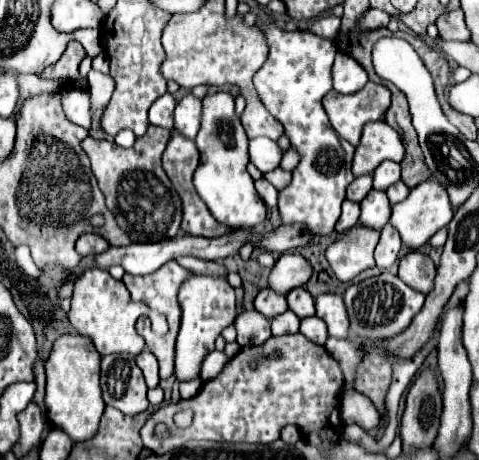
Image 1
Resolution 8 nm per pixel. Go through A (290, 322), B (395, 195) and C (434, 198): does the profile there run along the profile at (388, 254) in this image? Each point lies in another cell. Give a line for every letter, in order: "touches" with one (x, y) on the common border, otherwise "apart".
A: apart
B: apart
C: touches (397, 231)

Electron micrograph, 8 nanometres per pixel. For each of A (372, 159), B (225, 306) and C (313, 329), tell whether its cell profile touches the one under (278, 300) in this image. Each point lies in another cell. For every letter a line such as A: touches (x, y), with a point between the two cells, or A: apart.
A: apart
B: apart
C: apart

